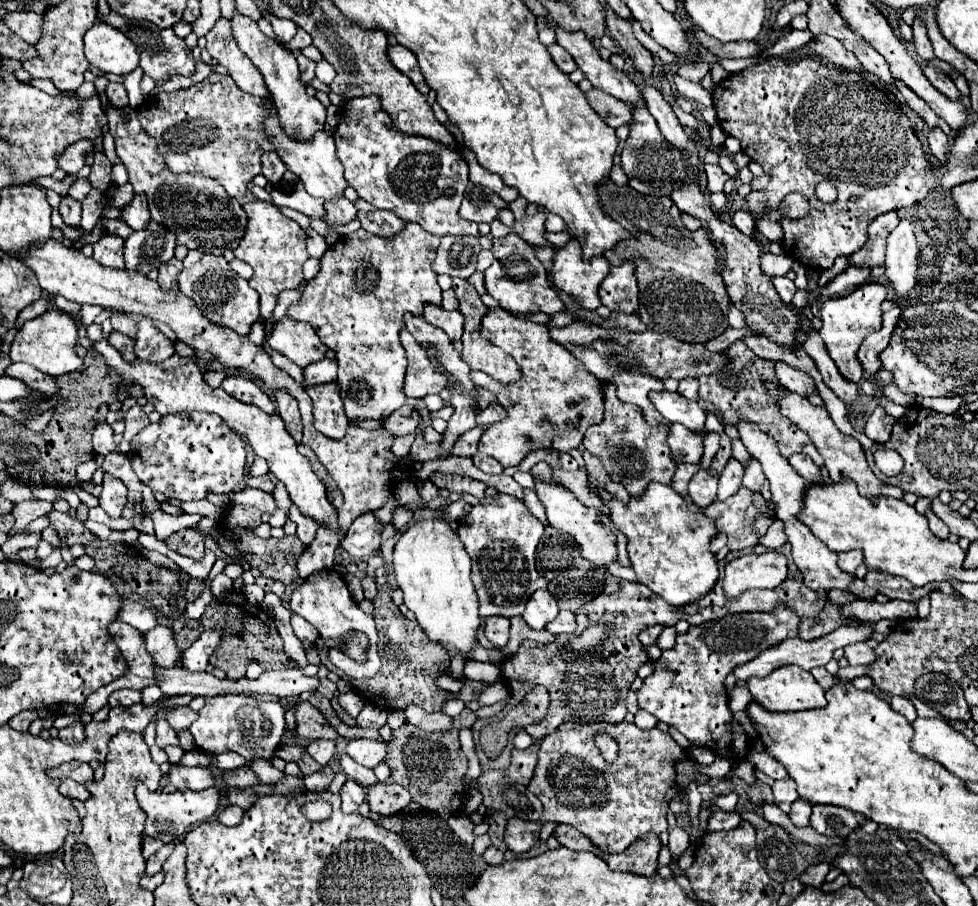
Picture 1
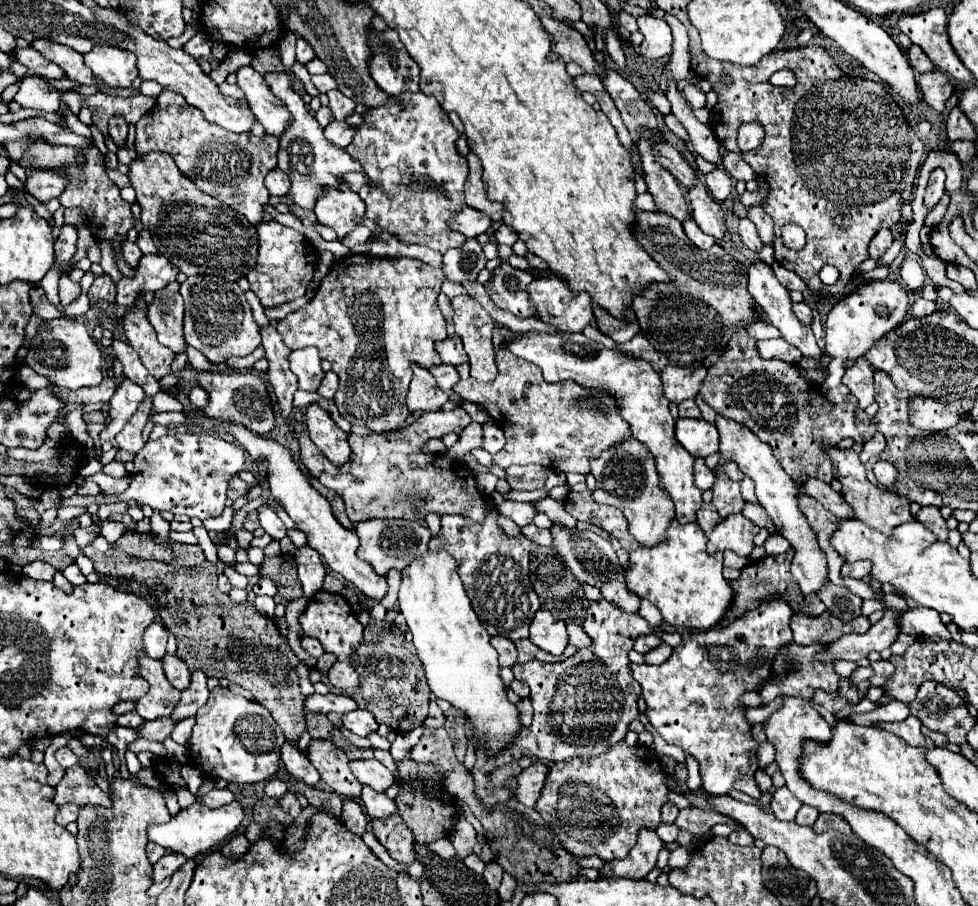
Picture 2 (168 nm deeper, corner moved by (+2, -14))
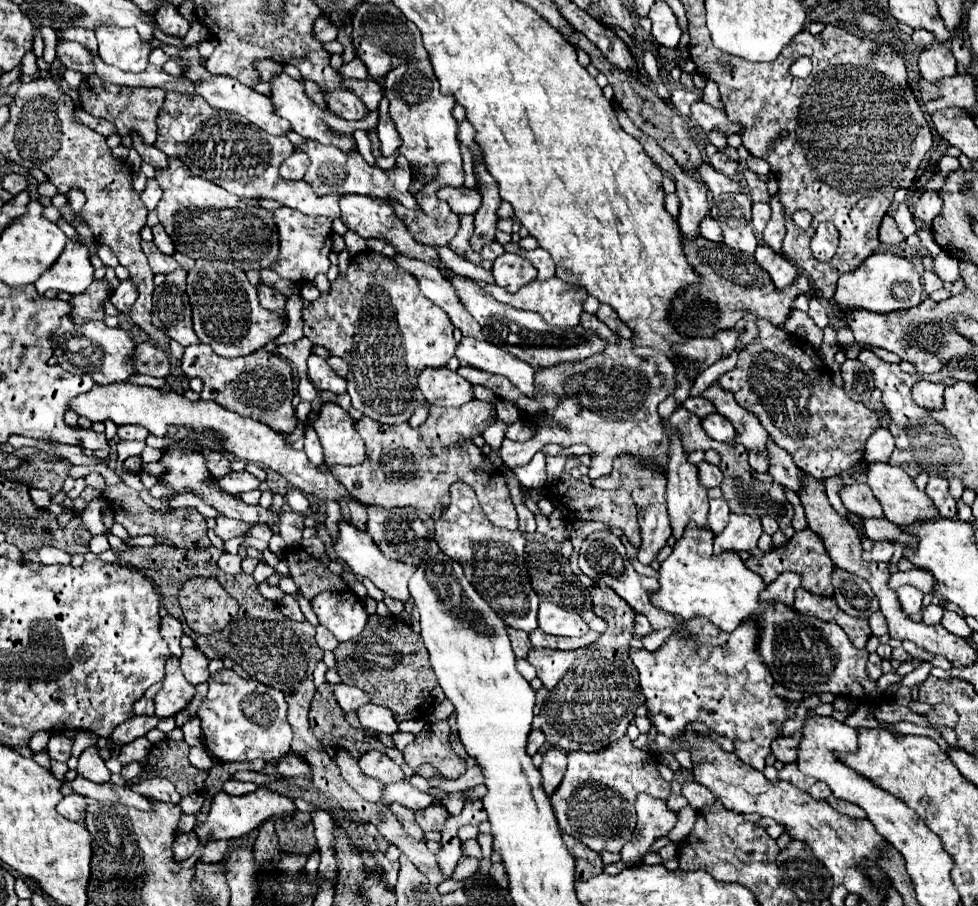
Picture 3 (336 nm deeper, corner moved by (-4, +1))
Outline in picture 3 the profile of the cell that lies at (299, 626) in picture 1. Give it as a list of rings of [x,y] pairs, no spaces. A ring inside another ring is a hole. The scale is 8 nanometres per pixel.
[[[318,626],[318,628],[316,628],[316,642],[318,642],[318,646],[320,646],[322,650],[336,650],[336,646],[340,644],[340,642],[334,638],[334,634],[332,634],[330,630],[326,630],[324,626]]]

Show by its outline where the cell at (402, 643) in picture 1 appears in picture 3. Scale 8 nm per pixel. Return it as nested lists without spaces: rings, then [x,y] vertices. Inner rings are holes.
[[[370,616],[366,628],[356,640],[342,642],[336,648],[336,670],[344,684],[356,684],[360,690],[368,690],[372,704],[380,704],[396,712],[396,720],[412,720],[424,716],[432,700],[432,688],[436,686],[436,676],[428,662],[428,652],[424,648],[422,636],[416,634],[396,616]]]

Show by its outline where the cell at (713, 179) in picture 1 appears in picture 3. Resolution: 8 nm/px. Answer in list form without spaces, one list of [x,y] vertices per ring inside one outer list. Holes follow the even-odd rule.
[[[716,152],[716,154],[710,158],[710,164],[712,164],[718,172],[722,172],[722,174],[726,174],[726,176],[732,176],[732,178],[736,178],[736,176],[738,176],[738,170],[740,170],[740,164],[734,162],[732,158],[728,158],[724,152]]]

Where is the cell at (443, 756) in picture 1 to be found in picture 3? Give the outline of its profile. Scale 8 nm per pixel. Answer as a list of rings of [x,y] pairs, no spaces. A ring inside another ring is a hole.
[[[444,806],[438,808],[426,808],[426,810],[418,810],[416,812],[416,822],[422,830],[436,830],[440,832],[444,828],[444,822],[448,818],[448,812]]]

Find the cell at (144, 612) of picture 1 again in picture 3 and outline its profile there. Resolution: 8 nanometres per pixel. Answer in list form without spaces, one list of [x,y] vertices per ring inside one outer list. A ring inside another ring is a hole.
[[[164,616],[162,624],[160,624],[160,636],[168,642],[170,652],[180,658],[182,656],[182,646],[180,646],[180,638],[182,638],[182,626],[176,618],[172,616]]]

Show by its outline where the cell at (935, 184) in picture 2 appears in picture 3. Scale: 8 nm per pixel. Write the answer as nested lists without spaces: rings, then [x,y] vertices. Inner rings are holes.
[[[938,192],[922,194],[922,198],[914,206],[914,220],[920,220],[926,228],[930,228],[932,220],[938,216],[940,208],[942,208],[942,204],[940,204]]]

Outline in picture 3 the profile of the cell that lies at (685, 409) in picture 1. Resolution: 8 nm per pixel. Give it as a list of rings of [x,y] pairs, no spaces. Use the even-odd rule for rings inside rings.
[[[718,412],[716,414],[710,414],[708,418],[702,420],[702,428],[704,432],[714,438],[714,440],[720,440],[720,442],[726,442],[726,444],[736,444],[734,438],[736,438],[736,430],[732,426],[732,422],[728,422],[724,416],[720,416]]]

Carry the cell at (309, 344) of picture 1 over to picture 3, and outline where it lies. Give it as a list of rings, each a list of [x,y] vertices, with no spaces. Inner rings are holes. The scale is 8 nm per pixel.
[[[320,356],[308,358],[308,376],[318,390],[330,390],[334,394],[346,394],[346,380],[336,376],[328,362]]]

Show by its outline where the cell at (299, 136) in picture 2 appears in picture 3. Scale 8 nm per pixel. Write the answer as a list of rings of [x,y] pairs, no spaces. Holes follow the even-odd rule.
[[[308,140],[302,148],[310,156],[310,166],[308,166],[308,176],[304,178],[306,182],[316,188],[316,192],[342,192],[342,194],[362,194],[362,196],[372,196],[372,198],[382,198],[382,200],[394,200],[404,204],[410,210],[416,210],[416,200],[408,194],[408,186],[412,182],[412,170],[408,160],[404,156],[398,156],[398,168],[396,170],[378,170],[372,168],[364,162],[364,158],[358,154],[356,156],[344,156],[338,148],[332,146],[322,146],[316,144],[314,140]]]

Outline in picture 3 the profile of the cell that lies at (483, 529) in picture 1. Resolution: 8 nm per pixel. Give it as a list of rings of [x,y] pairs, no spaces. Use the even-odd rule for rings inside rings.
[[[454,482],[450,486],[450,506],[436,520],[434,528],[434,540],[438,542],[440,550],[462,564],[468,582],[508,626],[524,632],[538,628],[538,596],[530,586],[528,570],[524,566],[526,540],[520,532],[496,528],[484,516],[474,490],[464,482]],[[480,520],[488,522],[490,526],[480,528]]]

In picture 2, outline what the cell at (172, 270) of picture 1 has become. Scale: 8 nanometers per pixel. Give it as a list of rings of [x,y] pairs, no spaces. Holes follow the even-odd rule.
[[[174,281],[154,293],[154,303],[148,307],[148,321],[158,333],[158,341],[176,353],[184,353],[186,341],[182,337],[184,303],[178,293],[180,285]]]

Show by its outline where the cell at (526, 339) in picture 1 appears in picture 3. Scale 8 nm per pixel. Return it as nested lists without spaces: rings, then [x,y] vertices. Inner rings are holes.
[[[588,312],[580,314],[580,325],[585,330],[592,330],[596,336],[606,340],[606,350],[590,356],[588,360],[562,362],[534,374],[536,396],[524,396],[512,382],[504,376],[496,376],[473,366],[460,366],[456,372],[464,376],[473,385],[482,385],[498,394],[500,400],[512,402],[522,410],[522,416],[536,424],[538,432],[528,442],[504,440],[500,456],[506,466],[526,466],[532,456],[542,450],[546,444],[560,444],[562,448],[574,444],[586,444],[596,454],[592,456],[590,480],[612,474],[614,460],[622,454],[632,454],[644,464],[656,464],[664,474],[668,466],[670,438],[666,428],[656,412],[656,406],[674,394],[676,388],[676,368],[668,356],[660,354],[654,348],[634,348],[632,340],[616,336],[606,324],[600,324],[596,316]],[[648,402],[648,410],[646,410]],[[552,424],[564,424],[568,432],[550,428]]]

